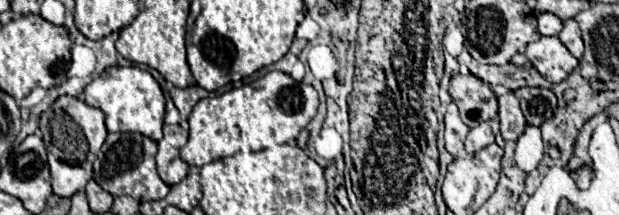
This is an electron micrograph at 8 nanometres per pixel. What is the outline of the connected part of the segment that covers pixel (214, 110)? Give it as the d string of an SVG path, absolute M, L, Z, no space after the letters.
M270 71L250 85L198 101L188 117L190 139L182 147L180 157L190 167L202 167L238 151L260 151L272 145L292 143L312 121L316 109L318 93L312 85L298 83L282 71Z

